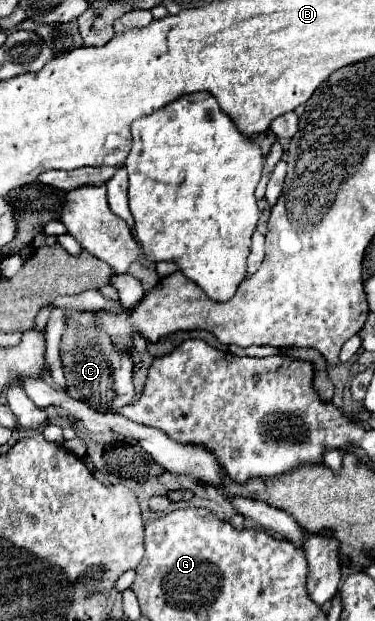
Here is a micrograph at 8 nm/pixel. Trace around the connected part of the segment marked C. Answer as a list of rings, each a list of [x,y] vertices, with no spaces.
[[[67,310],[69,326],[61,340],[61,358],[63,370],[67,380],[67,392],[85,402],[87,406],[105,412],[105,410],[119,410],[135,400],[135,386],[133,386],[133,358],[131,354],[119,352],[107,334],[99,332],[93,324],[93,316],[89,310]]]

